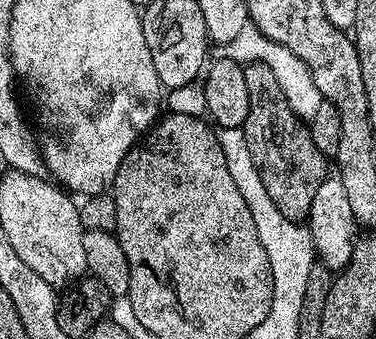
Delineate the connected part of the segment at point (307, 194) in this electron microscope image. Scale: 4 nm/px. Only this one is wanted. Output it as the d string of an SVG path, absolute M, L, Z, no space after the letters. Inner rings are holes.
M260 62L246 63L243 71L251 107L242 130L251 162L259 169L265 190L273 196L273 204L281 208L290 222L299 222L310 215L313 196L317 196L317 188L321 188L323 179L328 177L329 158L318 150L308 127L289 108L285 92L281 84L277 84L273 71Z

